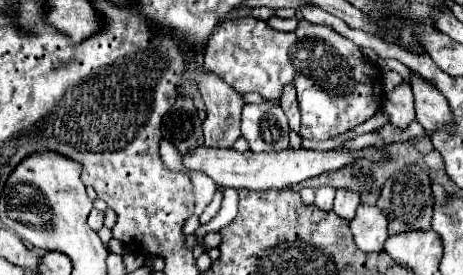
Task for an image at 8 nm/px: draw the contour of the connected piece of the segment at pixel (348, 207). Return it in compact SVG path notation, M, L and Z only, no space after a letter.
M336 190L334 198L334 212L346 220L352 220L356 214L356 208L360 206L360 194L354 190Z

